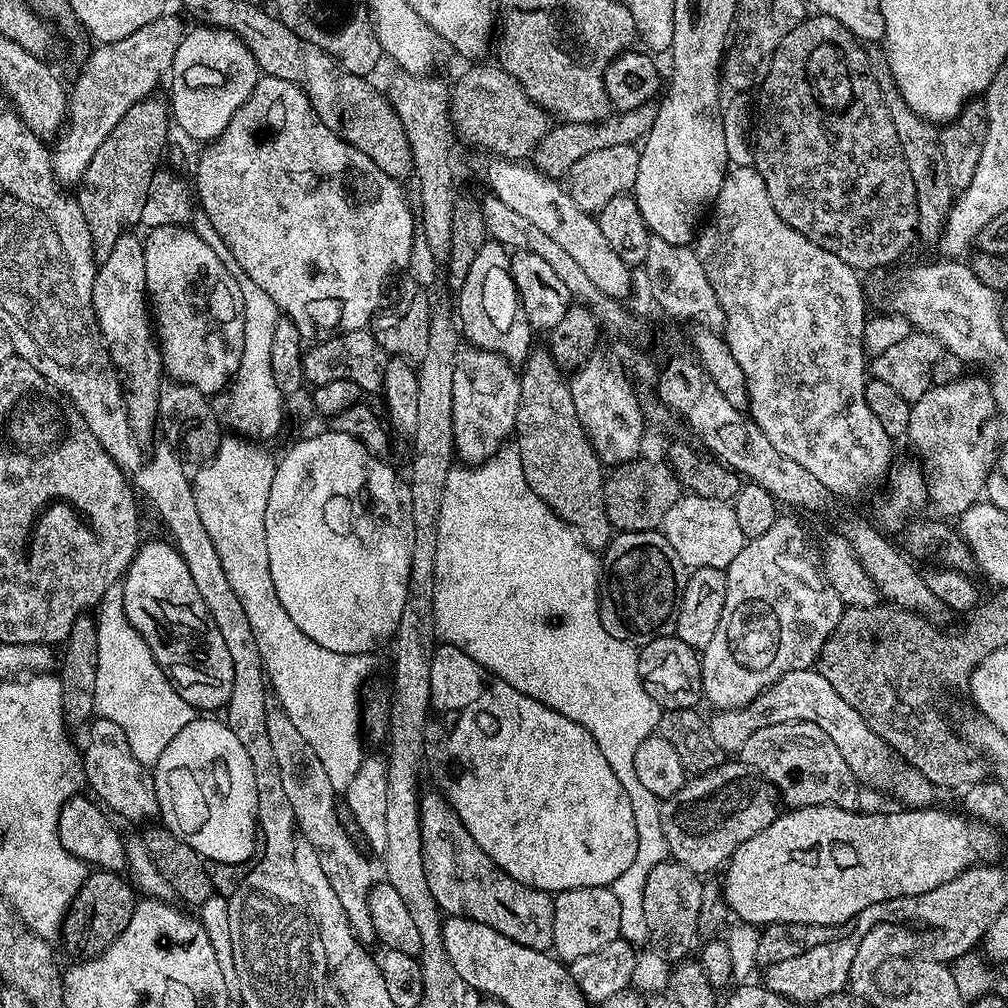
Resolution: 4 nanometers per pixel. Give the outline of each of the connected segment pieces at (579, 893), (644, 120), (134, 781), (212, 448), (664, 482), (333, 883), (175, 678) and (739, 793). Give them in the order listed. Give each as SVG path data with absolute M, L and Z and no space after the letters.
M575 888L555 893L554 906L554 938L552 948L561 961L570 962L574 958L583 958L585 954L594 954L594 950L602 950L602 946L610 946L610 942L621 939L622 906L618 906L618 898L607 888Z
M649 102L642 106L634 106L634 110L625 112L613 111L604 120L595 124L588 122L560 122L551 127L538 142L538 146L530 157L530 164L537 171L554 181L567 177L574 162L578 162L586 154L594 154L594 150L606 150L606 146L622 146L623 144L639 145L647 137L650 126L654 126L657 105Z
M96 718L87 725L87 732L88 745L82 748L82 759L87 787L92 787L91 795L109 813L117 812L124 820L155 821L160 815L160 807L153 769L134 758L134 750L130 750L130 742L126 742L122 726L118 726L118 722Z
M170 378L161 381L158 394L157 425L169 444L182 461L194 466L207 463L217 452L222 439L219 417L208 402L209 397L189 384L178 383Z
M637 458L627 464L619 465L616 472L611 473L610 479L604 486L604 508L608 512L608 521L612 523L616 532L654 532L663 525L666 514L674 502L678 502L682 495L680 480L667 463L655 464L652 460Z
M272 702L268 705L268 713L266 714L266 734L270 734L270 746L274 749L274 762L278 762L278 774L282 778L283 788L286 789L286 798L290 798L290 810L294 810L294 818L296 819L299 835L304 836L306 842L310 842L310 846L314 846L314 850L318 850L318 862L322 866L322 871L326 874L326 879L330 882L330 887L334 890L334 894L338 894L338 899L342 902L342 910L346 910L346 918L350 918L350 926L354 930L354 934L358 937L361 944L365 946L371 945L371 943L376 940L374 922L370 922L370 906L368 905L368 891L371 890L374 883L372 868L368 865L367 858L363 856L365 853L354 846L354 842L347 834L346 824L340 821L340 816L336 813L336 800L338 800L338 796L337 793L333 792L330 786L330 778L326 778L326 770L322 770L322 762L318 762L318 758L312 753L310 746L302 738L302 734L298 734L298 729L294 727L294 722L290 722L290 718L286 718L286 714L281 710L279 703Z
M164 540L141 543L130 562L122 577L124 613L134 630L142 634L146 646L150 646L150 654L168 675L177 694L190 707L212 714L227 701L232 689L230 654L226 654L226 642L222 642L222 634L218 634L202 594L198 594L198 586L194 586L182 554L175 544Z
M725 762L714 770L693 775L684 783L682 790L678 790L678 794L667 797L660 806L662 834L671 850L671 859L697 874L712 872L716 867L719 869L735 848L746 842L746 838L754 838L758 830L766 830L766 826L774 822L778 814L776 804L778 793L775 786L739 762Z

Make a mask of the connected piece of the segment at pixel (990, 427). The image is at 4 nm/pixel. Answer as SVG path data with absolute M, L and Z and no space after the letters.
M965 374L945 384L933 384L926 394L922 394L922 398L911 401L906 440L912 443L913 450L917 452L915 455L922 461L931 507L936 507L944 518L959 518L971 504L977 503L981 499L980 491L988 484L988 475L993 475L996 467L996 403L987 379L983 375L976 375Z

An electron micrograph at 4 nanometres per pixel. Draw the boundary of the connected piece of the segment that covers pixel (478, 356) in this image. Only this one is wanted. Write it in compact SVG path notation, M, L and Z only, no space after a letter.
M465 343L454 366L454 406L452 407L452 446L465 465L482 464L509 443L516 430L520 377L506 358L490 350Z

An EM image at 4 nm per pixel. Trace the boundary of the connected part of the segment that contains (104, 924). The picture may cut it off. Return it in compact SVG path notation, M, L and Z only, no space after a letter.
M89 871L74 902L68 907L64 924L58 933L59 939L64 939L65 950L76 956L72 958L93 960L95 956L101 956L120 937L132 917L132 892L134 893L133 885L119 872Z

